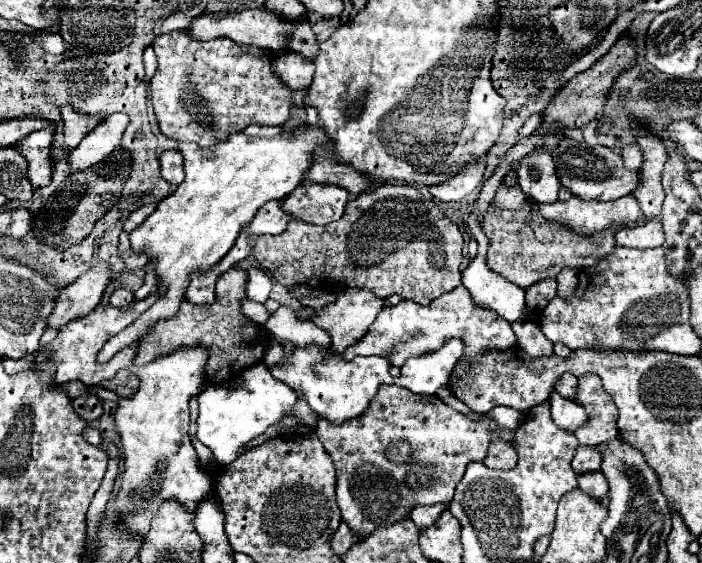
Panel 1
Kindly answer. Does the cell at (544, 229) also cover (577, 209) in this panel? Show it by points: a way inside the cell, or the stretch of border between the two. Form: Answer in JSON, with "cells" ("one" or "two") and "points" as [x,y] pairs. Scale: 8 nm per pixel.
{"cells":"two","points":[[540,204],[539,207],[544,218],[563,222],[566,226],[573,228],[580,234],[601,232],[608,229],[608,226],[615,222]]}

